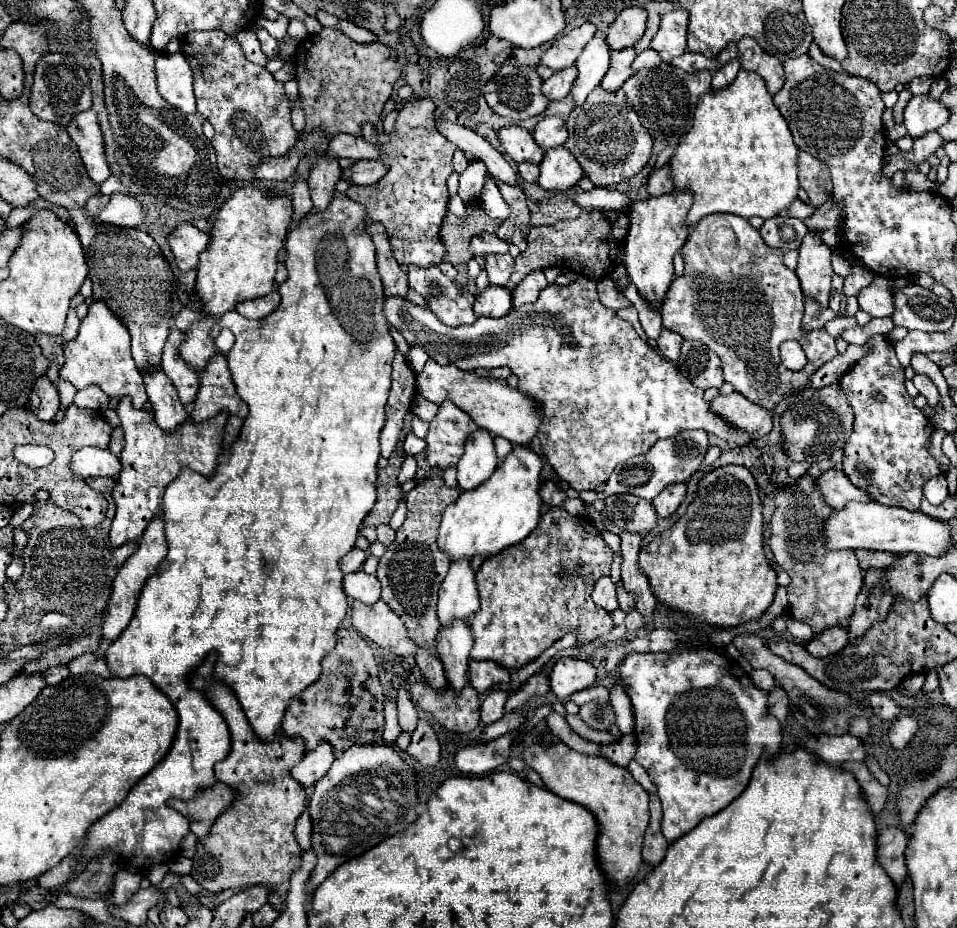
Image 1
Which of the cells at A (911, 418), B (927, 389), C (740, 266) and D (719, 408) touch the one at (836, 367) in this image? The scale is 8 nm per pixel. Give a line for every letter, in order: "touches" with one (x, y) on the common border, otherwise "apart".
A: touches (854, 364)
B: apart
C: touches (819, 368)
D: apart

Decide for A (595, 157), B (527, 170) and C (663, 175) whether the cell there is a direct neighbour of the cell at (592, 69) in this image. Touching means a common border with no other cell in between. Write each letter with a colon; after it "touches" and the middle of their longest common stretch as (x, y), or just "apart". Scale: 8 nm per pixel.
A: touches (587, 96)
B: apart
C: apart

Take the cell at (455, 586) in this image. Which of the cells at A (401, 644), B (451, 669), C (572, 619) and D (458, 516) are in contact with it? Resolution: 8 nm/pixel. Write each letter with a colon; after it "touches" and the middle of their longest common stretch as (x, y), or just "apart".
A: apart
B: touches (453, 621)
C: touches (478, 597)
D: touches (461, 558)

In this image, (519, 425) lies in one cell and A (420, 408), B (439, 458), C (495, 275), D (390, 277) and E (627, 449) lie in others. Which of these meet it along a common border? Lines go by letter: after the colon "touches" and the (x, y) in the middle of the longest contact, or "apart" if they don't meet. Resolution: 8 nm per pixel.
A: touches (429, 399)
B: touches (461, 410)
C: apart
D: apart
E: touches (540, 410)

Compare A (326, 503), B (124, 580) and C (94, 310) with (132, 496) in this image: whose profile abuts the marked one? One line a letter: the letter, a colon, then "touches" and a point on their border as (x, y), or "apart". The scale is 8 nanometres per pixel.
A: touches (194, 471)
B: touches (147, 526)
C: touches (132, 404)

